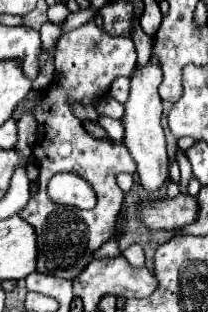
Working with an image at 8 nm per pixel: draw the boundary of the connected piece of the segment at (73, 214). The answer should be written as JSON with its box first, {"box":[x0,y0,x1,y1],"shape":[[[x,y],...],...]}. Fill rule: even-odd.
{"box":[17,21,137,281],"shape":[[[89,21],[77,29],[63,33],[56,46],[54,59],[57,75],[51,87],[57,91],[47,91],[35,107],[39,129],[33,157],[41,169],[41,175],[37,179],[39,191],[17,215],[29,221],[37,235],[39,261],[35,271],[73,281],[91,263],[93,253],[115,235],[117,215],[125,197],[117,187],[115,177],[119,173],[135,173],[137,165],[123,143],[91,137],[71,109],[75,101],[91,105],[95,95],[107,91],[115,77],[129,77],[135,69],[137,55],[129,37],[111,37],[105,29],[97,27],[95,21]],[[55,173],[75,173],[87,179],[97,195],[95,209],[83,211],[75,207],[55,205],[47,195],[47,183]]]}

